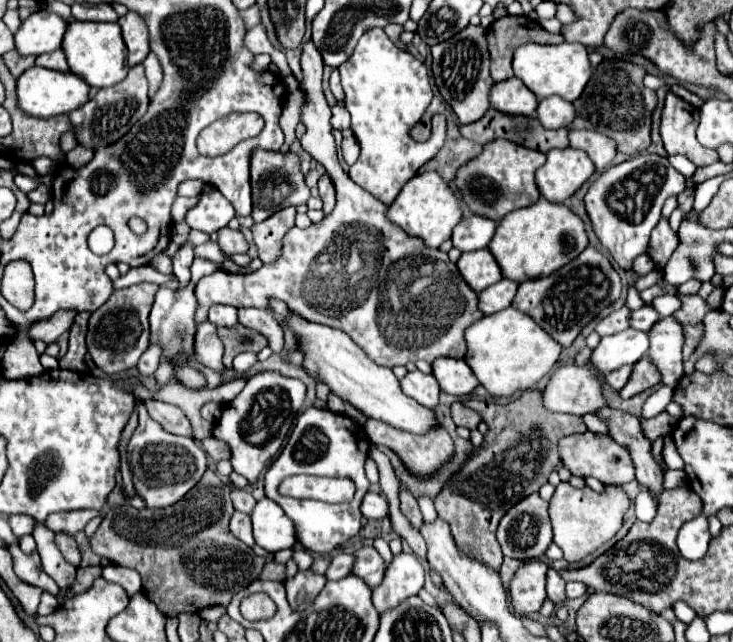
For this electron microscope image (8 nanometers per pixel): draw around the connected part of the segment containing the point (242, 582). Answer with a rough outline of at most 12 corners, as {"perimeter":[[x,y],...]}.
{"perimeter":[[213,470],[161,510],[111,506],[95,554],[165,616],[227,606],[265,558]]}

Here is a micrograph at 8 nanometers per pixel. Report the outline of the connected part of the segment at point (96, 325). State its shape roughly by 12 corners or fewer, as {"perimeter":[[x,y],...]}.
{"perimeter":[[157,284],[115,290],[91,314],[87,348],[109,376],[149,346]]}

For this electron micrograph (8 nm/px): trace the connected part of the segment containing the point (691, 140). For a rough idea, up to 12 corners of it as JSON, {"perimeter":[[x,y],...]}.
{"perimeter":[[667,92],[661,138],[695,166],[717,162],[695,132],[699,109]]}

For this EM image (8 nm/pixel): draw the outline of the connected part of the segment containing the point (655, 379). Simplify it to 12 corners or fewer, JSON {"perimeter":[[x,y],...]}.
{"perimeter":[[649,356],[635,364],[619,394],[627,400],[661,382]]}

